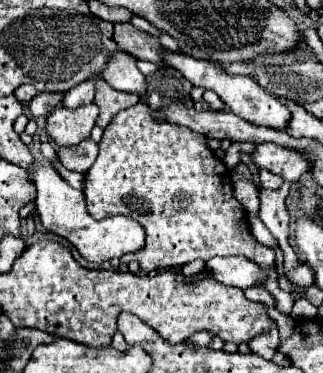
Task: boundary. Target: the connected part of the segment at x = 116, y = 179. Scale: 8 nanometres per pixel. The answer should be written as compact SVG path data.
M139 102L127 110L121 110L109 126L129 126L129 150L127 140L117 138L119 130L105 130L99 142L99 156L95 164L85 172L85 200L87 210L95 218L107 218L113 214L127 214L145 228L145 246L137 252L121 256L120 262L141 262L141 270L151 272L157 268L181 268L197 258L209 260L213 256L245 256L255 260L263 268L275 264L275 252L255 240L245 218L243 206L233 198L233 180L227 166L213 156L205 144L203 134L195 134L187 126L157 120L153 110Z

